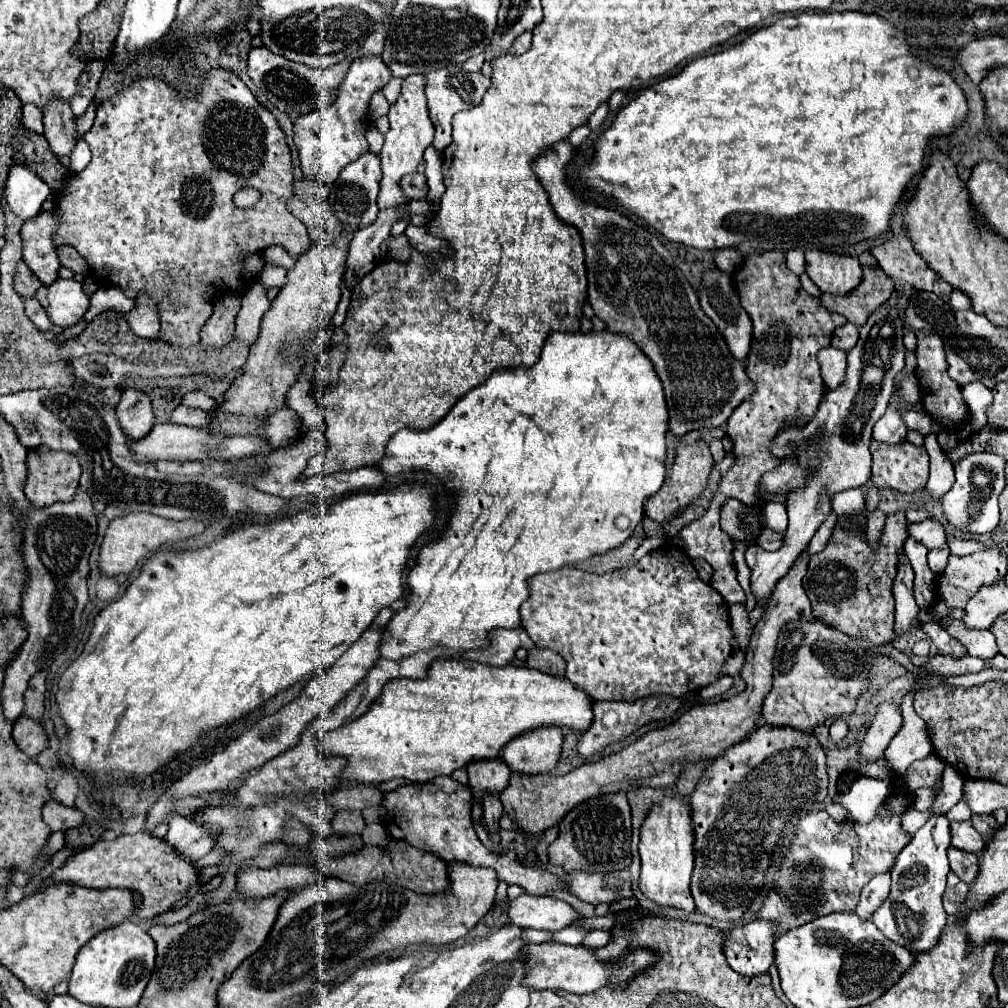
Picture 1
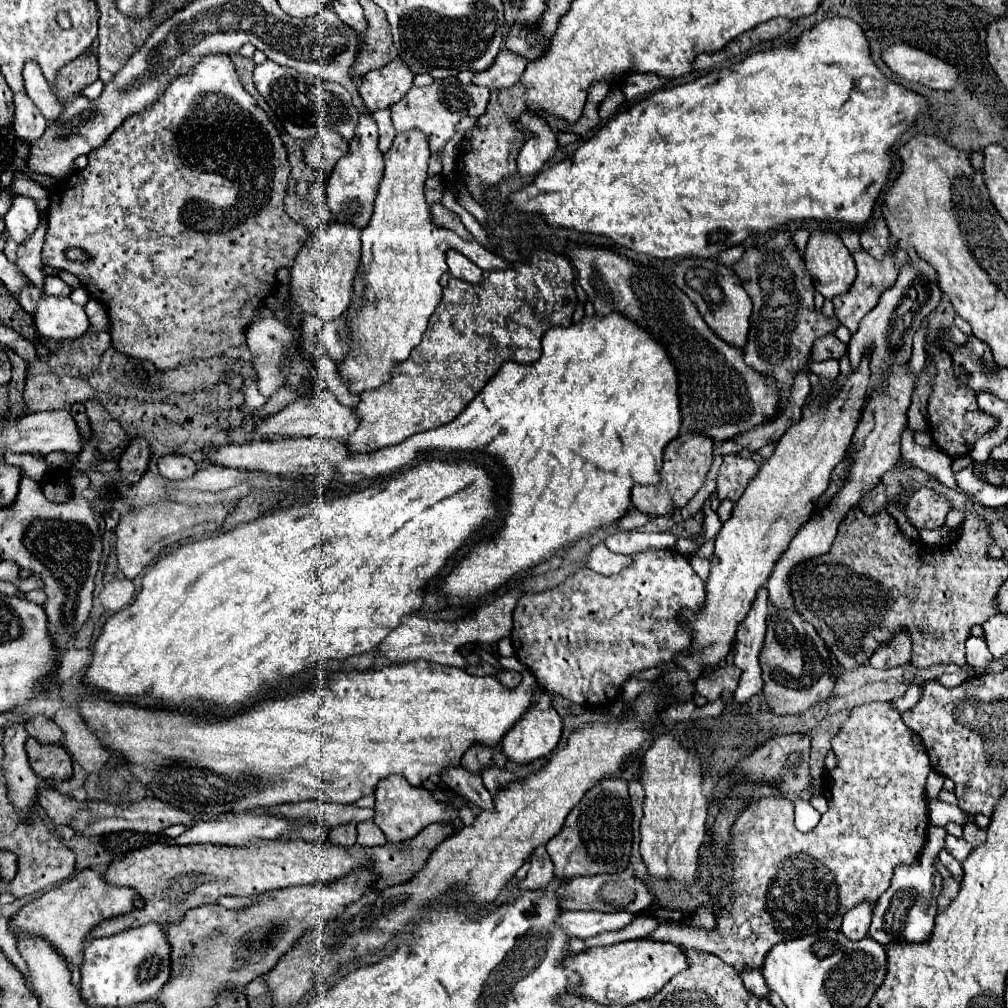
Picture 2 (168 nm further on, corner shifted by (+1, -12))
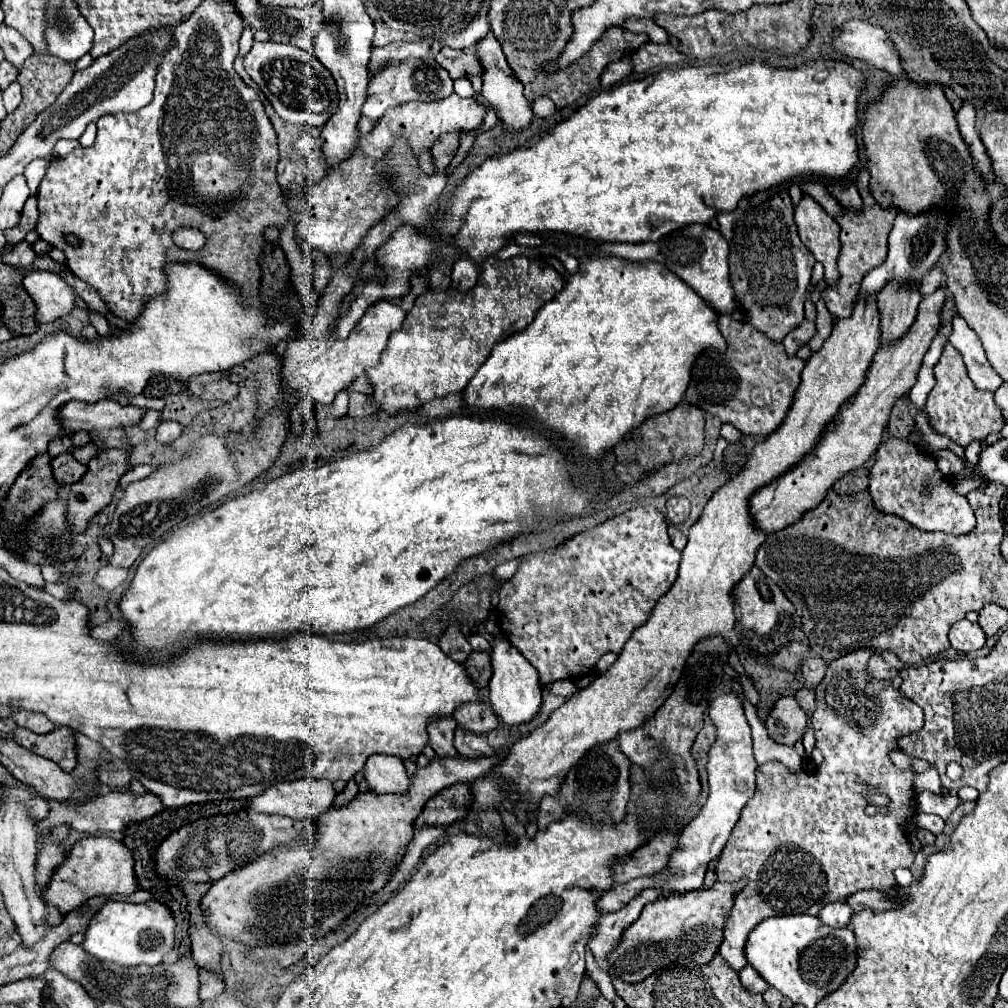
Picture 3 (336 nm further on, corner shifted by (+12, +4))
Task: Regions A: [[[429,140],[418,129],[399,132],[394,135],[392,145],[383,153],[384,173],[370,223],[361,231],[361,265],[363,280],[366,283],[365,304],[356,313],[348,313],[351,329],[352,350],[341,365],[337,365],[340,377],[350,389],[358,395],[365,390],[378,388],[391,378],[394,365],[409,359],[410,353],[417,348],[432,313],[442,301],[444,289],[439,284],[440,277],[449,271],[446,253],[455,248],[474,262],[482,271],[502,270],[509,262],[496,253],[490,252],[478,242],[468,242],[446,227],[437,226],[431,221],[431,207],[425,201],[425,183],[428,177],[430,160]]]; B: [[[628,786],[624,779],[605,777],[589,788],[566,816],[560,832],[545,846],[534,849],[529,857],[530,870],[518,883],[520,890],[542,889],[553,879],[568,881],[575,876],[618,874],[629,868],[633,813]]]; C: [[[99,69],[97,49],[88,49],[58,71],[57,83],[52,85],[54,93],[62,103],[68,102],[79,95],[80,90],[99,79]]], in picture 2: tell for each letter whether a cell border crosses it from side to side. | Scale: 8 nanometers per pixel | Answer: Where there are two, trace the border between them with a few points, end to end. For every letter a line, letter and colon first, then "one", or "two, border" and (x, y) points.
A: one
B: two, border (545, 845), (544, 847), (553, 866), (555, 878)
C: one

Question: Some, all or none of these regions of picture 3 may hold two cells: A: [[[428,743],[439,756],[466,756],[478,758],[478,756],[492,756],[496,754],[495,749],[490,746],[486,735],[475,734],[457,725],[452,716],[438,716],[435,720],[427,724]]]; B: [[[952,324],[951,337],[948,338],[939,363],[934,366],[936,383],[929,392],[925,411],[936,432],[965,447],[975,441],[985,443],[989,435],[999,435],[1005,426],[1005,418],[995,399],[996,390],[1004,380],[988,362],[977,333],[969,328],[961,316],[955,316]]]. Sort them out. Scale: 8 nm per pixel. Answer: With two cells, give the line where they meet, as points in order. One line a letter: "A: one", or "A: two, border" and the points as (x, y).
A: two, border (457, 725), (453, 730), (452, 743), (458, 754)
B: two, border (948, 343), (960, 353), (966, 374), (971, 381), (979, 389), (987, 389), (994, 393)

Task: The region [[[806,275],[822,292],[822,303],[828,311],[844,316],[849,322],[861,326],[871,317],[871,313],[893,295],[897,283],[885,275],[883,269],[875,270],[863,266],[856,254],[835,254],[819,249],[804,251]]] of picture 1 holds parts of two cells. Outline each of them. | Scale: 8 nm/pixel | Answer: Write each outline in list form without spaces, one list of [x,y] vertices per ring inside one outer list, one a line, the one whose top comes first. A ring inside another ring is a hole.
[[[819,249],[804,251],[806,275],[822,293],[845,295],[861,283],[863,269],[856,254],[835,254]]]
[[[863,266],[861,283],[845,295],[822,293],[822,303],[828,311],[844,316],[849,322],[861,326],[871,313],[893,295],[897,283],[885,275],[883,269]]]

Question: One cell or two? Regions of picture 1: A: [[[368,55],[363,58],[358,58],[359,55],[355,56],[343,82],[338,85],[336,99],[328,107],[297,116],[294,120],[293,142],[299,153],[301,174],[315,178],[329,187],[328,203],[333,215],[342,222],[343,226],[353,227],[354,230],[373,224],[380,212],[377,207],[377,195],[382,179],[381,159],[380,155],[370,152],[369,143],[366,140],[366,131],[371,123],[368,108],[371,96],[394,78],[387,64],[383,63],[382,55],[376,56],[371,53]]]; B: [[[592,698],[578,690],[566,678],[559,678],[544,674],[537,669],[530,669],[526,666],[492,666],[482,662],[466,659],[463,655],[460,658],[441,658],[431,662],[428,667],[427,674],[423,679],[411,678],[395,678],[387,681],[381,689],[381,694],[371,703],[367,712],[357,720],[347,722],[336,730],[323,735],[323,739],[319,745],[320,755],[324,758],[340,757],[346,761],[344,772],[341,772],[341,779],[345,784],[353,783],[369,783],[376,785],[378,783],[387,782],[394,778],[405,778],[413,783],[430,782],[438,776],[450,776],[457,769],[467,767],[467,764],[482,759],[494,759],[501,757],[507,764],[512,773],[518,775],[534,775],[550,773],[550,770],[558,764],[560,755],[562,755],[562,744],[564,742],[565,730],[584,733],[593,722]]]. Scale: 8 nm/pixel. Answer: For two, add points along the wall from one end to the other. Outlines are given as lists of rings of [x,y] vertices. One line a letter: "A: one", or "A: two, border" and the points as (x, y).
A: two, border (369, 151), (367, 150), (349, 162), (339, 172), (337, 178), (328, 186)
B: two, border (564, 730), (560, 726), (540, 726), (527, 730), (511, 739), (499, 752), (500, 756)

